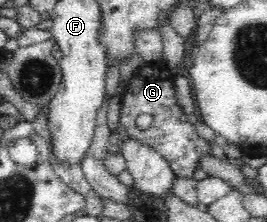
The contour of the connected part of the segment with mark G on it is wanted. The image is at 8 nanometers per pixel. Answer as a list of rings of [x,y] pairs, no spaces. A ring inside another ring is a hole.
[[[146,65],[138,73],[134,73],[130,85],[127,85],[126,93],[122,97],[122,113],[119,122],[124,125],[128,138],[138,143],[152,147],[160,154],[178,178],[192,178],[196,167],[199,167],[199,159],[204,154],[210,154],[210,141],[202,139],[195,131],[195,125],[188,123],[188,117],[176,100],[176,89],[174,89],[174,77],[164,65]],[[138,115],[152,115],[153,121],[149,129],[138,129],[136,118]]]

